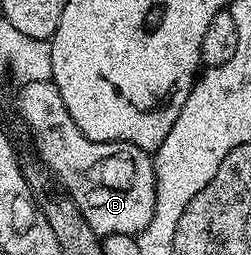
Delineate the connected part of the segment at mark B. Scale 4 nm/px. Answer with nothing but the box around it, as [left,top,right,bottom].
[19,83,155,237]

